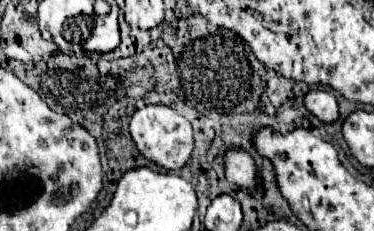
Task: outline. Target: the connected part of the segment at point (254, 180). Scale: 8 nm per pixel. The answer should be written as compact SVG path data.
M228 150L224 154L226 160L226 178L242 188L248 188L252 192L262 194L262 190L258 188L258 168L252 162L252 158L246 152L238 152L238 150Z

